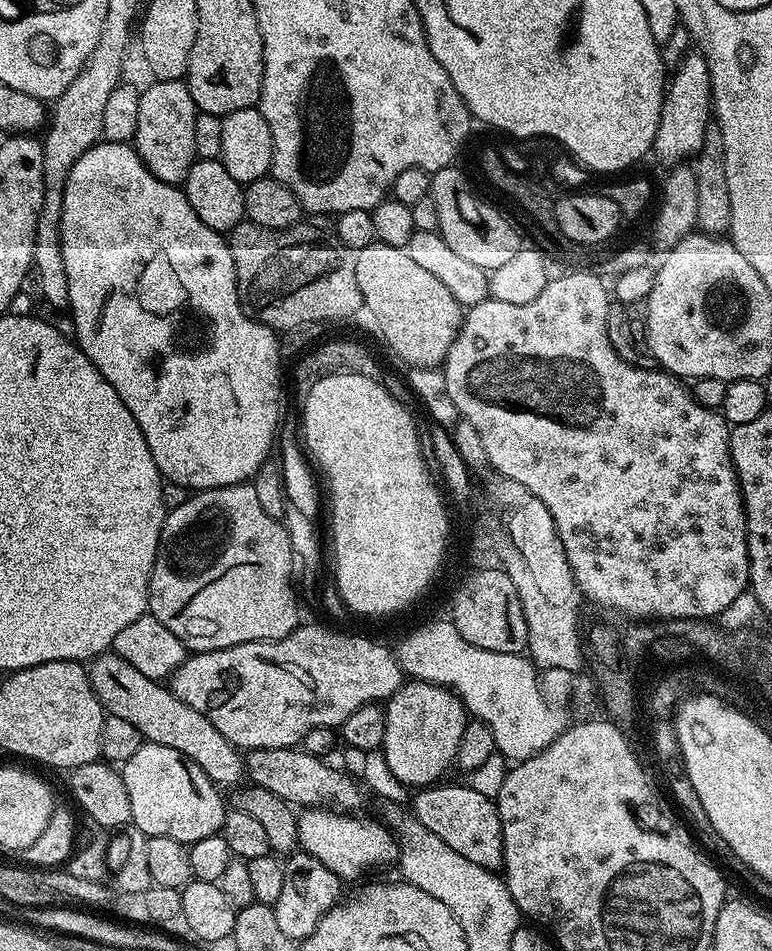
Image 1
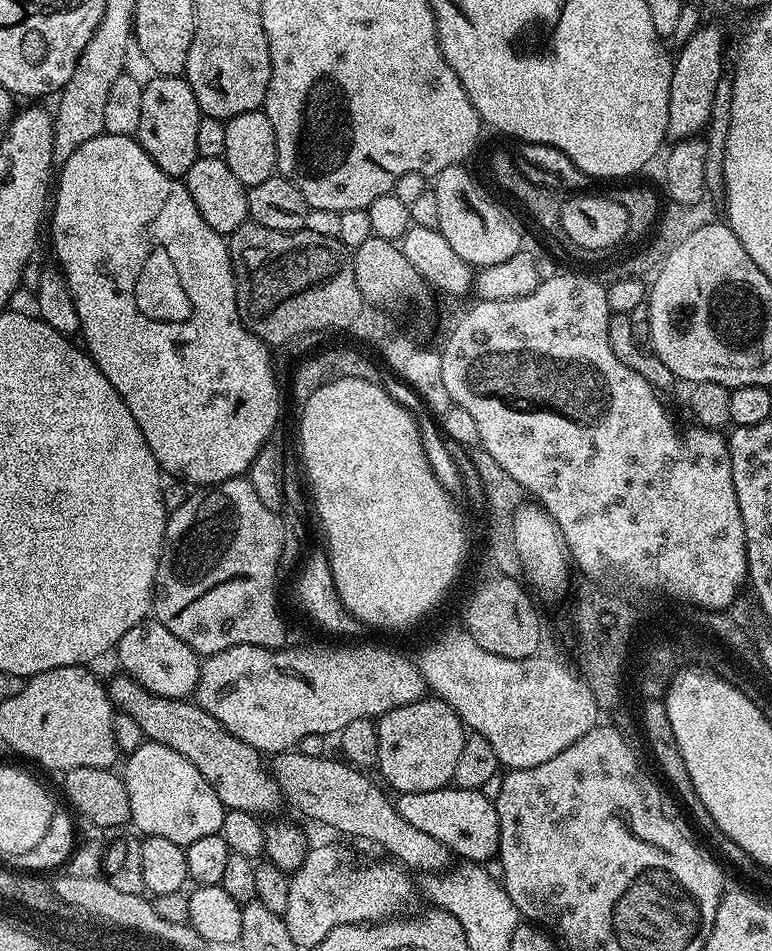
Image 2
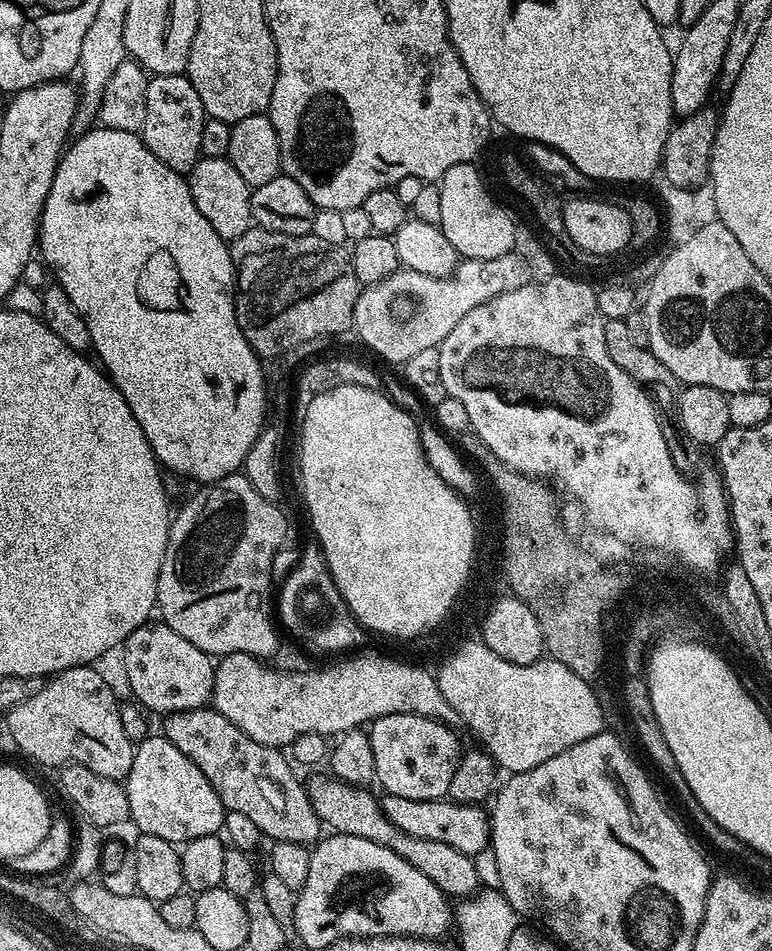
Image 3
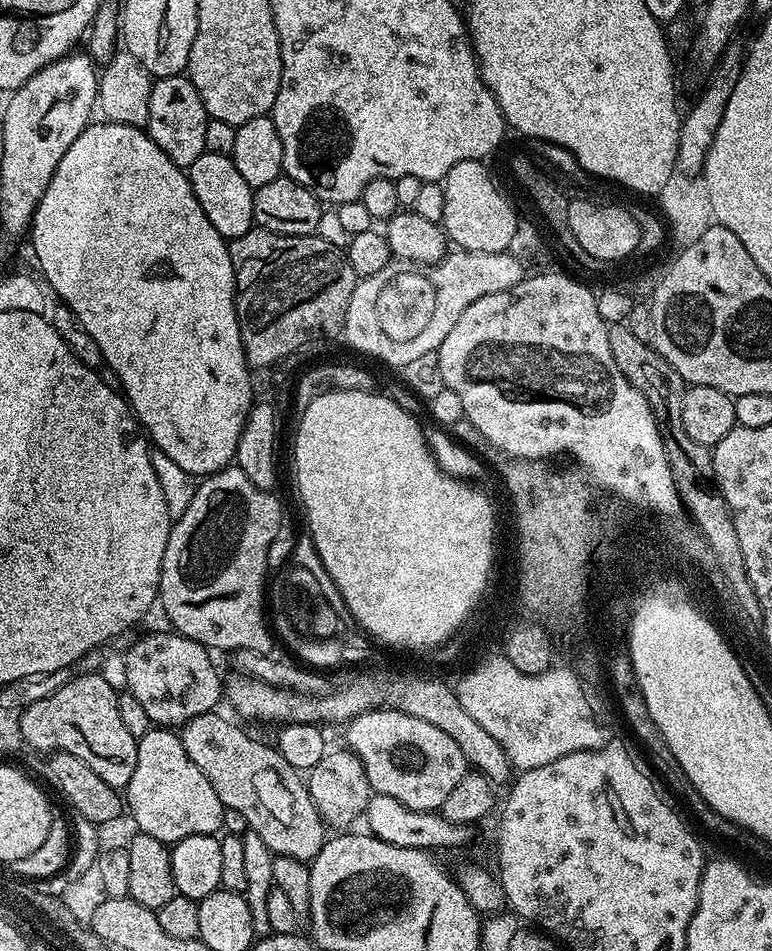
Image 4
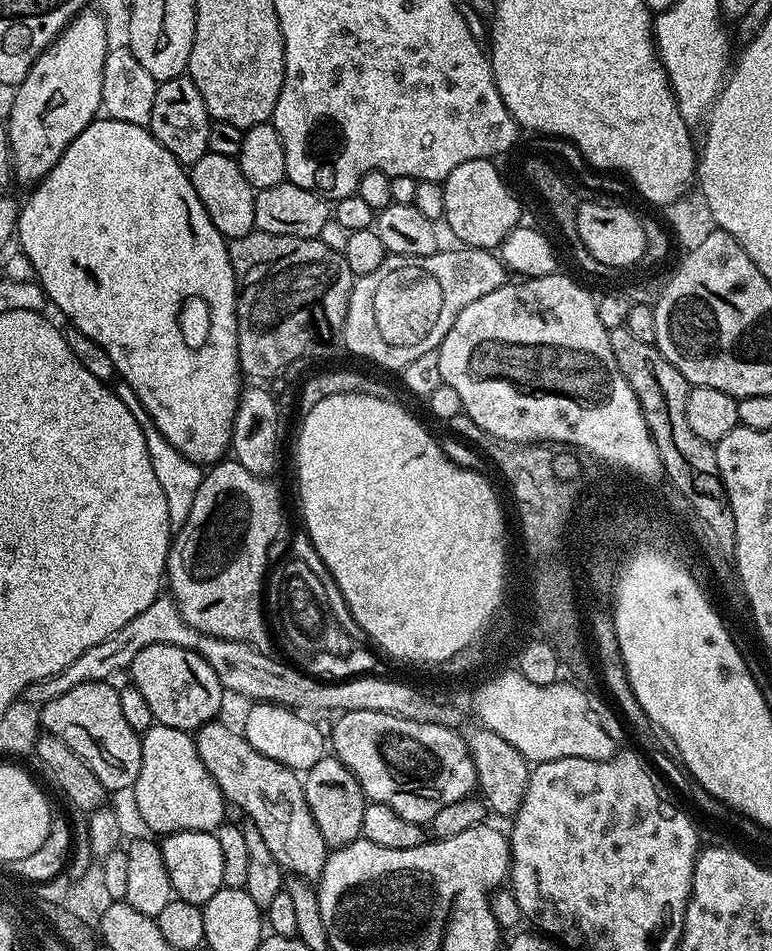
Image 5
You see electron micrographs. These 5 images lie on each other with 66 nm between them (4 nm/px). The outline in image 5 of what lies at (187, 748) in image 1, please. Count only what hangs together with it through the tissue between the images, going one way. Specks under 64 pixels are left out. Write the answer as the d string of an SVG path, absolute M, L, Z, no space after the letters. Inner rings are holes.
M212 720L194 733L198 758L202 758L206 770L210 770L210 778L218 782L225 801L242 806L245 817L262 830L266 846L270 846L285 873L309 882L319 881L330 849L306 806L301 777L291 768L274 762L274 758L258 754L258 750L246 742L243 731L236 729L235 732L222 721Z

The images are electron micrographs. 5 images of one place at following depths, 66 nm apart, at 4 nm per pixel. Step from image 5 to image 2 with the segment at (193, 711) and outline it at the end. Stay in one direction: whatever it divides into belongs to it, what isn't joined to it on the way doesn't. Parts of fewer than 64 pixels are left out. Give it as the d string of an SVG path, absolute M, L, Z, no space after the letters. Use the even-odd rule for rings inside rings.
M149 618L138 622L117 642L114 656L120 659L125 673L156 696L171 700L186 700L195 693L200 677L201 657L178 634L170 634L162 622Z

